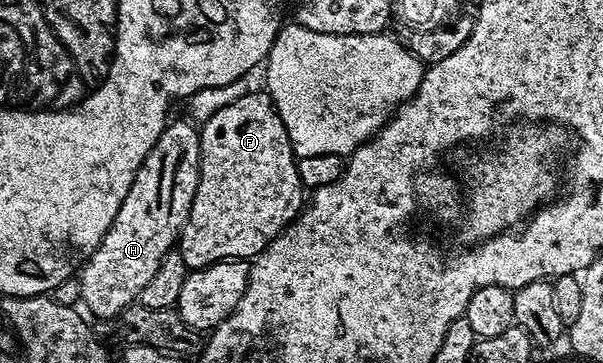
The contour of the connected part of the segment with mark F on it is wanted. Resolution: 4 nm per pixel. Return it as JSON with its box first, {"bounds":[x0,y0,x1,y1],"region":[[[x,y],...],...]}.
{"bounds":[179,92,303,271],"region":[[[268,92],[248,93],[243,96],[243,99],[235,99],[235,103],[227,103],[227,107],[223,107],[223,111],[211,115],[211,119],[203,122],[199,132],[201,135],[201,178],[197,184],[195,199],[191,203],[189,218],[179,238],[179,252],[183,255],[183,263],[187,263],[190,271],[214,265],[217,261],[235,261],[256,257],[295,220],[303,208],[303,186],[297,170],[298,157],[293,153],[291,139],[287,139],[287,127],[283,127],[283,119],[279,119],[279,111],[275,107],[275,103],[270,99]]]}

